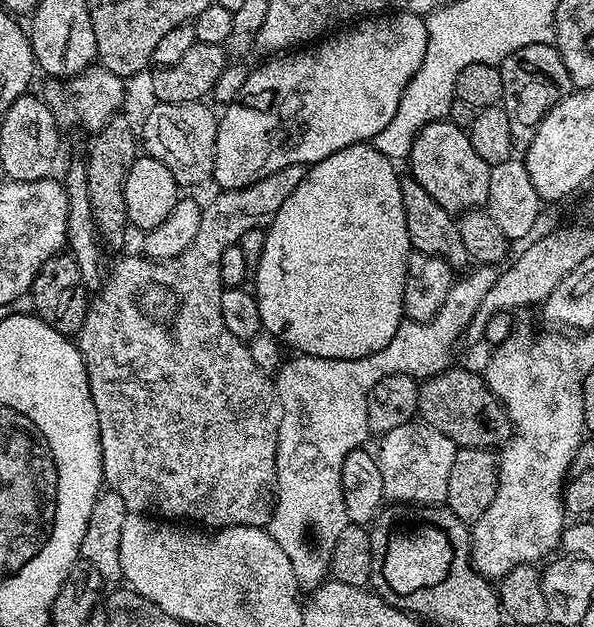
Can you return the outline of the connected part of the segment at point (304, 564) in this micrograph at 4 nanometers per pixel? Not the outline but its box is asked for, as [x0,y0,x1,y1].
[268,265,500,593]

